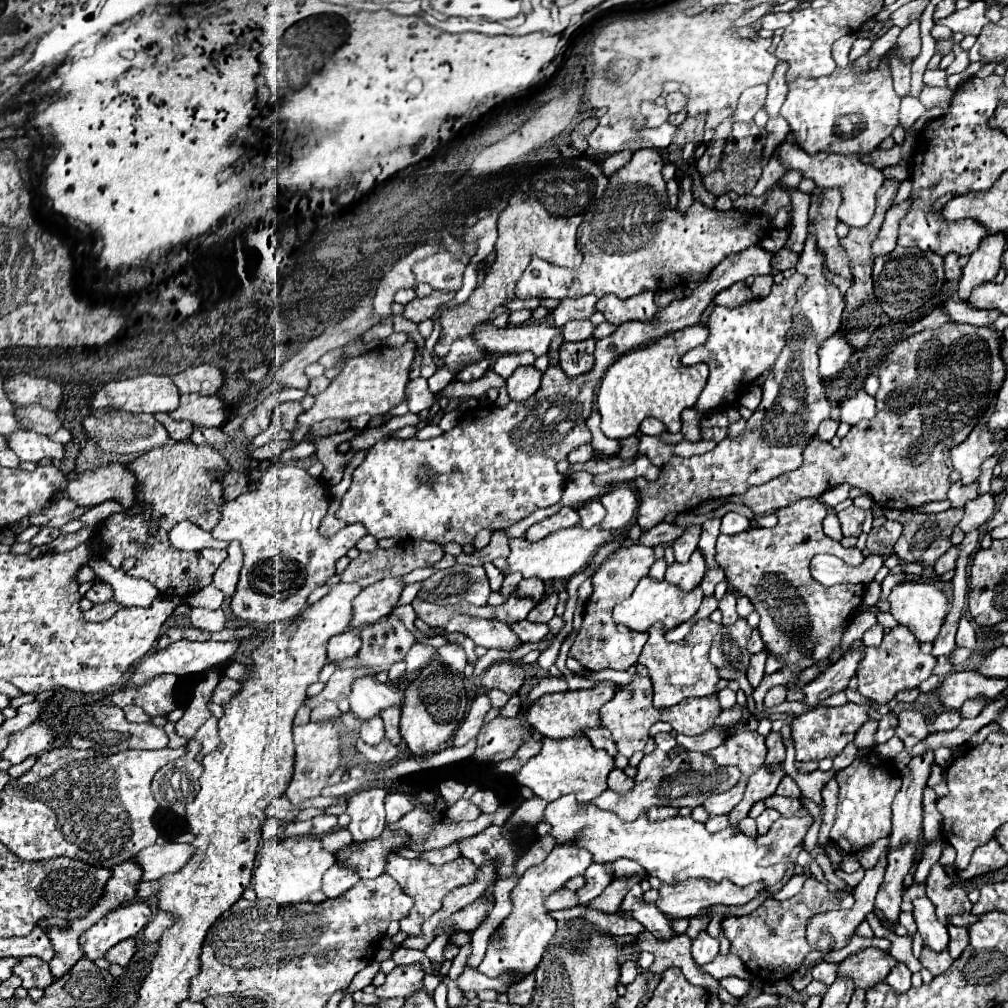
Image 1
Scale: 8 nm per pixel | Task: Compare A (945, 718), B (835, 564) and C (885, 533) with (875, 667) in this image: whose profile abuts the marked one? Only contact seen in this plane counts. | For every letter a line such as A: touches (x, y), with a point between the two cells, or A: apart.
A: apart
B: apart
C: apart

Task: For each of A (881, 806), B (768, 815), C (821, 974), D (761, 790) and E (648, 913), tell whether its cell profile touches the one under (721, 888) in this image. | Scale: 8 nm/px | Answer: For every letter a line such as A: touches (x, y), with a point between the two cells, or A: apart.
A: apart
B: apart
C: apart
D: apart
E: touches (660, 910)

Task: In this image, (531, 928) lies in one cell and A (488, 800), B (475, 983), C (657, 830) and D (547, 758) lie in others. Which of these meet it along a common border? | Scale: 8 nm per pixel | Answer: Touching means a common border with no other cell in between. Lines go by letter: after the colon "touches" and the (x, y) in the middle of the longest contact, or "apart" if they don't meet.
A: apart
B: touches (496, 977)
C: touches (578, 846)
D: apart

